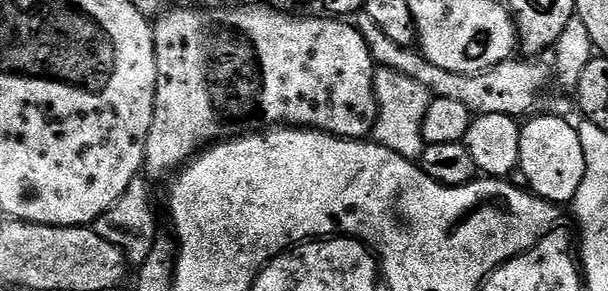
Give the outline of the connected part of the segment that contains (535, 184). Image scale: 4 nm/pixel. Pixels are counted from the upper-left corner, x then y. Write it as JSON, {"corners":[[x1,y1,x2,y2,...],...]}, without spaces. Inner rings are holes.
{"corners":[[545,115,529,116,520,125,520,164,519,176,524,176,523,184,537,197,550,201,557,207,575,202,578,187,586,175,586,155,582,151,579,128,571,125,571,120]]}

